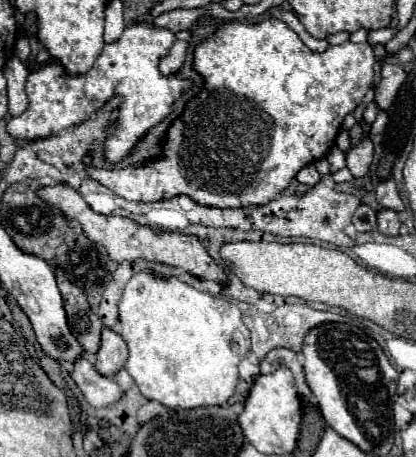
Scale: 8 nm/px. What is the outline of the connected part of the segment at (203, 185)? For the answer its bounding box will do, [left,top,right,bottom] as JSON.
[82,19,374,209]

